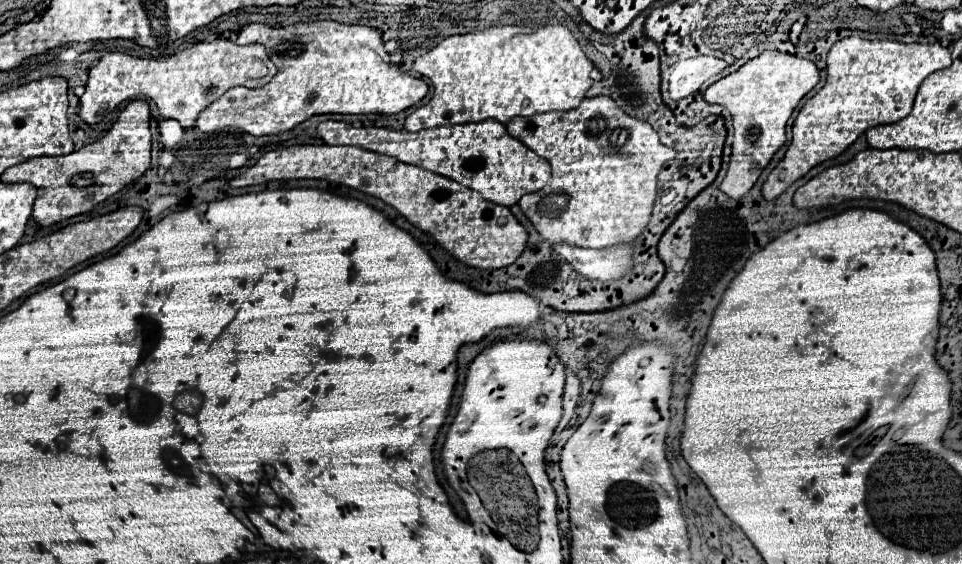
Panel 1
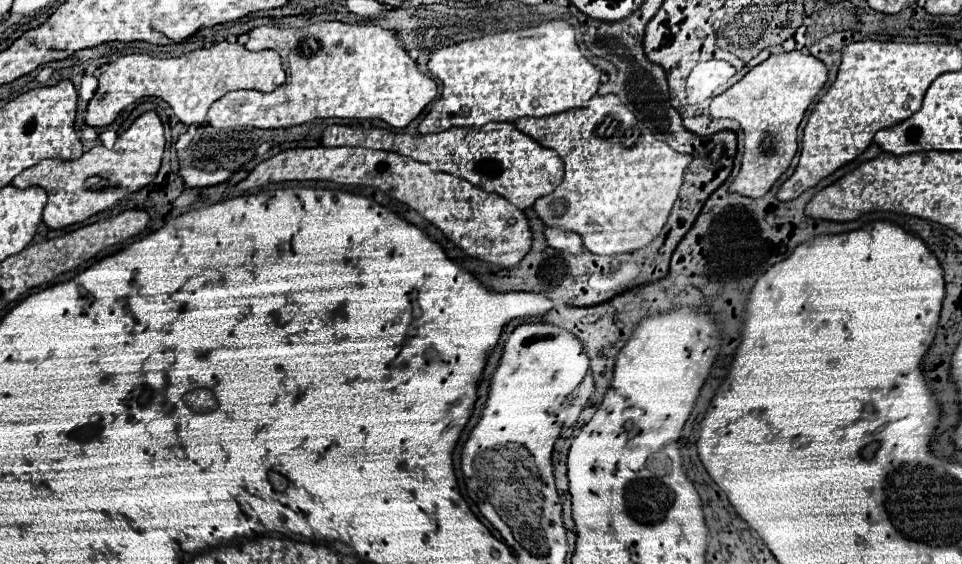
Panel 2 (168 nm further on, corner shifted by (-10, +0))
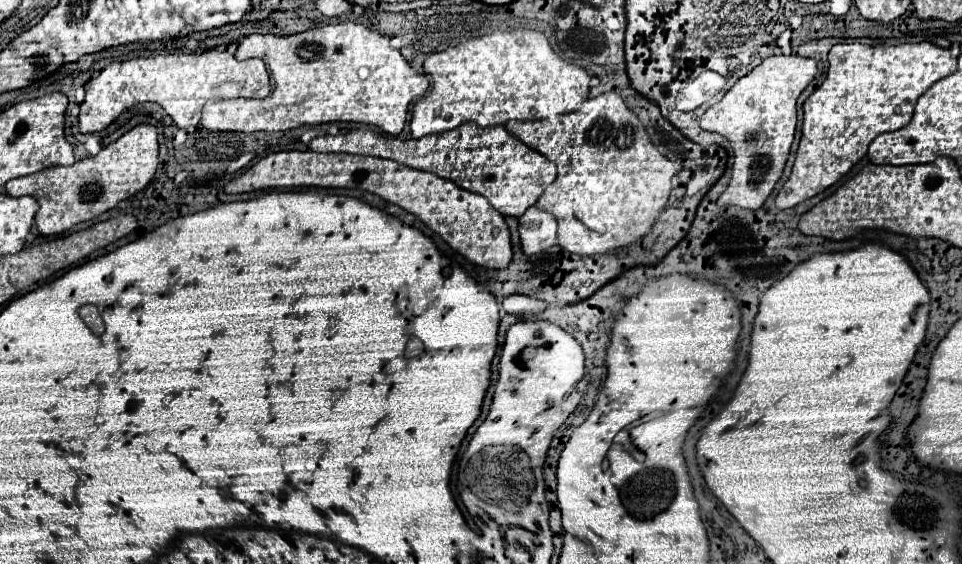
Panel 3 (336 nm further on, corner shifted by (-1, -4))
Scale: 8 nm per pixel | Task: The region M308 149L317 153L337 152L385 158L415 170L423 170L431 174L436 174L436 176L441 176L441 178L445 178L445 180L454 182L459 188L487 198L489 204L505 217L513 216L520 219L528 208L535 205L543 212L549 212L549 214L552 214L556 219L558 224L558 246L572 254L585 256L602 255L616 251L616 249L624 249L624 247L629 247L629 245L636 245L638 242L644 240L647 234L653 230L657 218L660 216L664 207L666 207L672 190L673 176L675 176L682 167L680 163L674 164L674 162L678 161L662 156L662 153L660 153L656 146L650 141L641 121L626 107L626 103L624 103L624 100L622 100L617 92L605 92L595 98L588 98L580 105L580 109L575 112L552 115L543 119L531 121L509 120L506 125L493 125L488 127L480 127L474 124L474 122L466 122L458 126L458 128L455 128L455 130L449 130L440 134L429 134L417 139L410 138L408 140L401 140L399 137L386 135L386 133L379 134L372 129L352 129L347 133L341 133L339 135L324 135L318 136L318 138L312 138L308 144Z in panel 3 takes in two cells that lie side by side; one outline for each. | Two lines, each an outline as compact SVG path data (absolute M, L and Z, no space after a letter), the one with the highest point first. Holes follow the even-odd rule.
M617 92L588 98L579 110L569 114L531 121L509 120L505 127L512 136L556 164L556 179L547 186L535 206L554 216L558 224L558 246L572 254L602 255L644 240L666 207L673 176L682 167L680 163L674 164L678 161L662 156L650 141L641 121L626 107Z
M466 122L455 130L408 140L379 134L372 129L352 129L339 135L312 138L308 149L317 153L337 152L385 158L415 170L430 172L454 182L459 188L487 198L489 204L503 216L518 219L528 208L536 205L540 195L557 176L554 162L512 136L505 125L480 127L474 122Z

